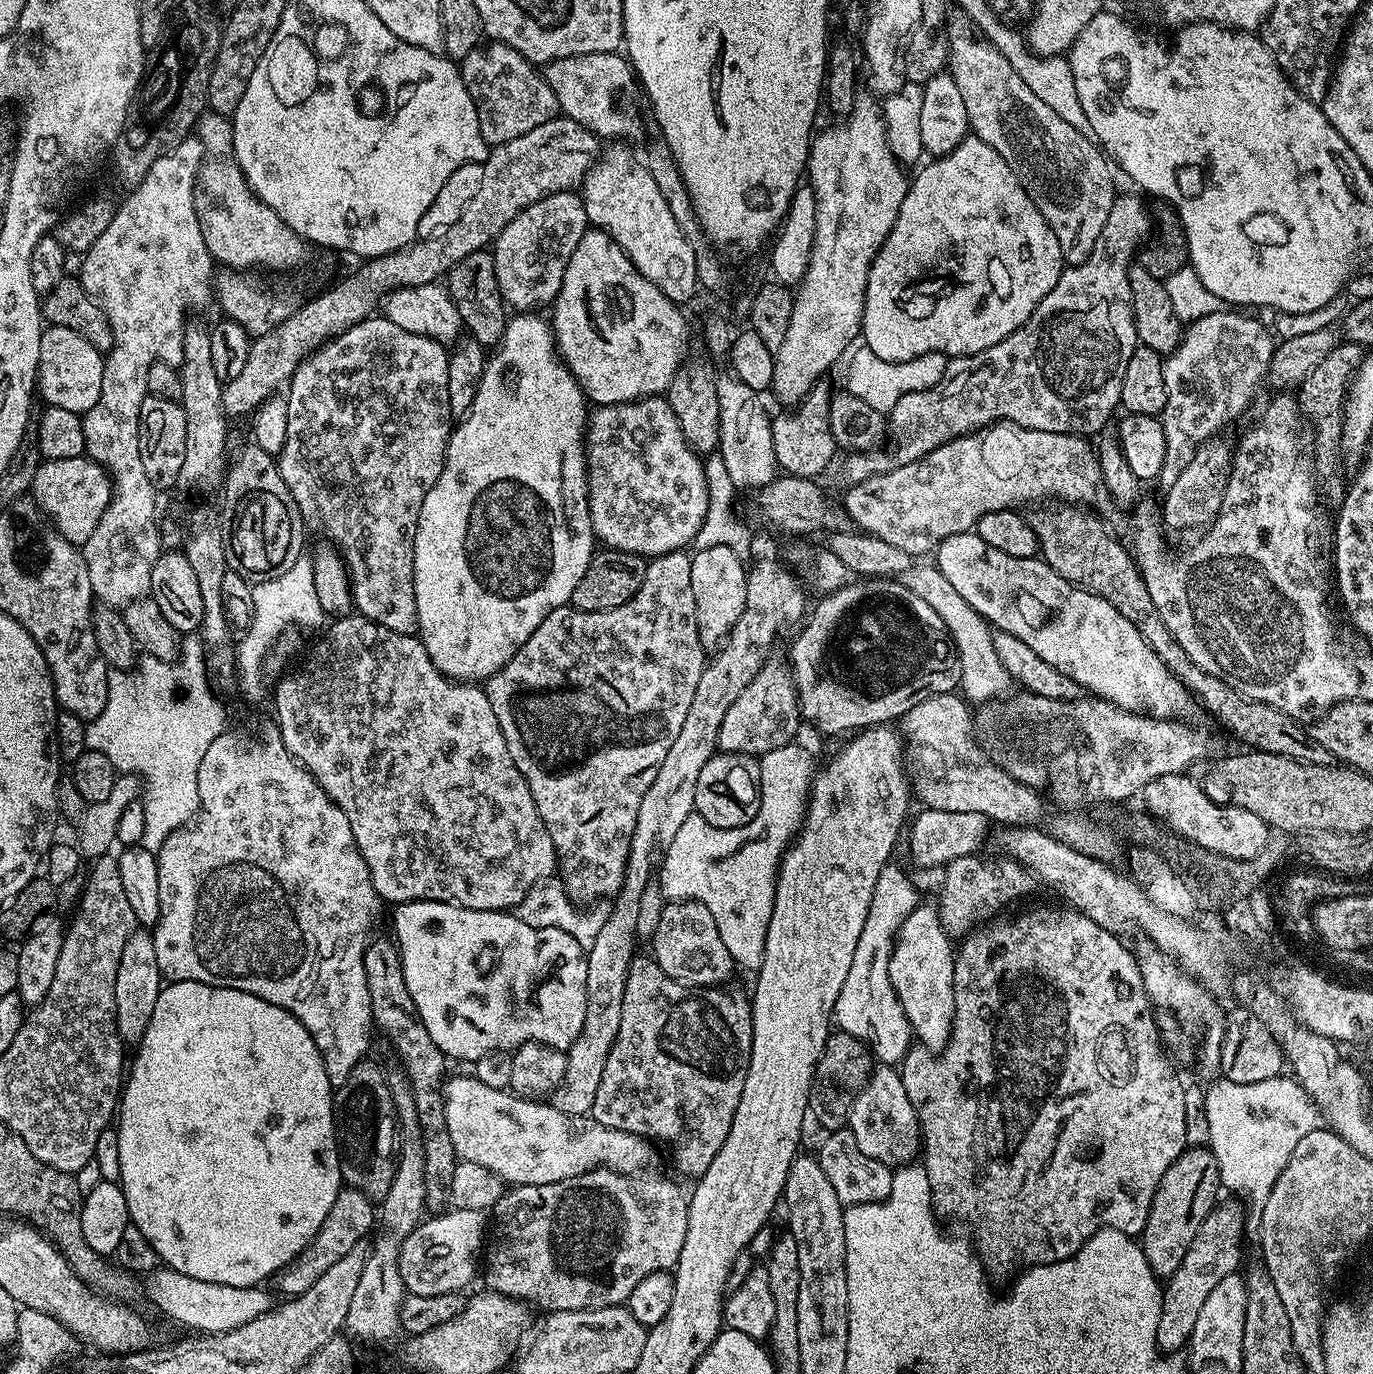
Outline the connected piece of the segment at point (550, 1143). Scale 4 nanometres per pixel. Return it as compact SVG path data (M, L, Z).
M475 1075L456 1076L445 1079L444 1117L450 1142L460 1160L469 1160L490 1170L504 1181L505 1185L549 1184L574 1178L592 1168L609 1168L615 1172L639 1173L652 1160L653 1145L642 1136L635 1136L610 1126L602 1126L592 1115L571 1116L552 1107L551 1103L536 1098L517 1096L511 1091L478 1082Z

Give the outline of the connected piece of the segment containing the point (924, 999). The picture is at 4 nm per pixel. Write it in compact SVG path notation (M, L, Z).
M921 903L908 916L904 917L896 930L895 944L888 959L888 977L900 1000L902 1010L908 1019L909 1029L917 1036L923 1047L939 1050L948 1044L952 1033L954 1018L954 944L951 944L949 933L945 932L940 921L940 913L935 907Z

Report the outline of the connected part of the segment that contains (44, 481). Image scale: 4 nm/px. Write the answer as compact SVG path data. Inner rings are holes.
M87 455L44 460L34 474L30 496L59 536L66 538L66 542L82 546L90 534L98 530L98 522L102 514L106 514L106 506L110 506L112 480L100 463Z

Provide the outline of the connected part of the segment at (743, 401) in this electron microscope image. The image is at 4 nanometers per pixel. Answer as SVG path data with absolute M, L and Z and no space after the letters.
M717 375L716 389L718 390L718 406L720 407L720 443L718 451L722 459L726 462L727 473L738 490L752 488L759 490L766 486L771 480L775 480L778 475L778 465L774 454L774 440L772 438L772 422L769 413L764 413L764 408L760 405L757 389L746 386L735 375Z

